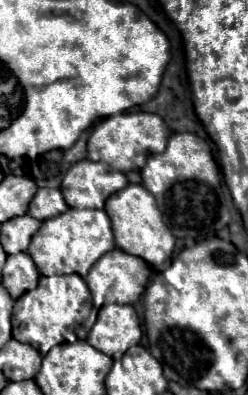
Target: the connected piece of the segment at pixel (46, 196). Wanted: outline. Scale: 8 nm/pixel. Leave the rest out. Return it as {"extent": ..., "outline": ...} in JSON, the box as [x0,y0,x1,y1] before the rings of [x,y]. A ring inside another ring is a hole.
{"extent":[28,189,68,221],"outline":[[[38,189],[34,199],[30,201],[30,209],[28,213],[40,221],[56,217],[60,213],[68,211],[68,205],[60,193],[60,189]]]}

